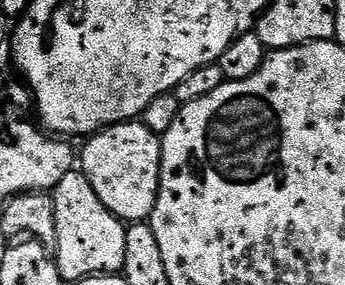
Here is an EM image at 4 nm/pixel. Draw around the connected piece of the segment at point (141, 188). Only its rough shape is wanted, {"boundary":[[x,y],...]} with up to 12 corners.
{"boundary":[[139,119],[87,137],[78,164],[125,222],[151,217],[161,137]]}

